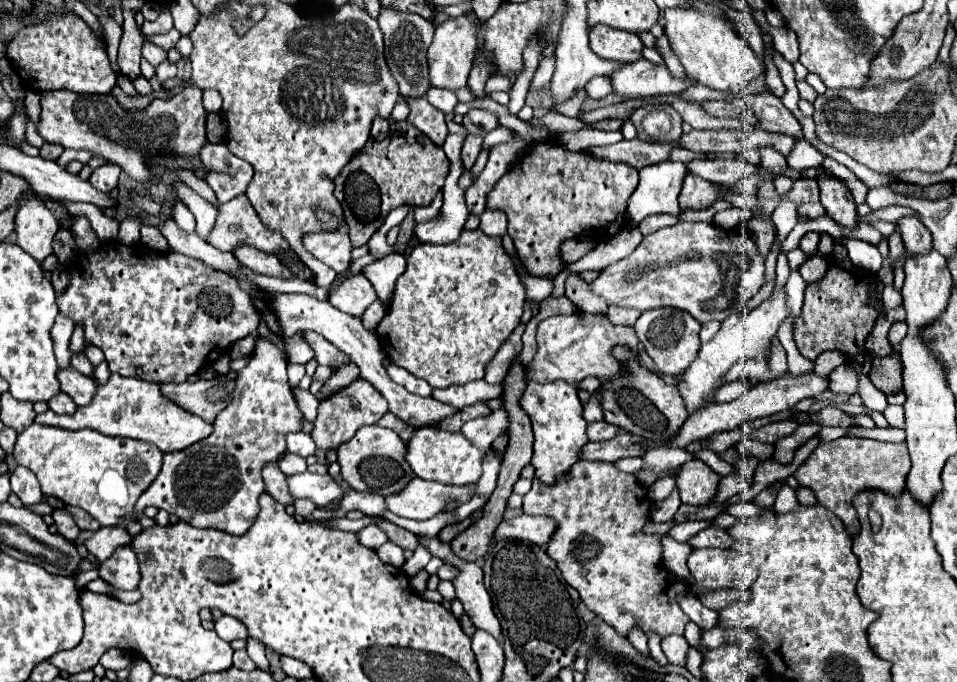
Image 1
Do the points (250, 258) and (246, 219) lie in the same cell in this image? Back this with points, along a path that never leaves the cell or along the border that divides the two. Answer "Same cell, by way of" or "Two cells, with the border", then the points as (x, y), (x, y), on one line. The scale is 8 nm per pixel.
Two cells, with the border (234, 252), (240, 246), (253, 246), (253, 249), (261, 250), (261, 253), (278, 258), (280, 264), (285, 266), (286, 272), (292, 273), (293, 277)

